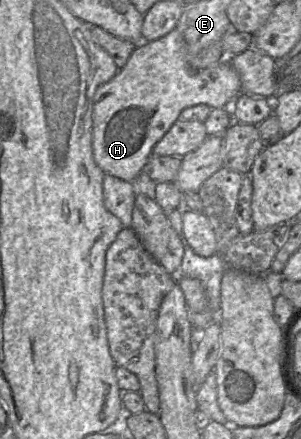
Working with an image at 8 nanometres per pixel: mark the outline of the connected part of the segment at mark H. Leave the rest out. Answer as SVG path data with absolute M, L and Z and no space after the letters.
M174 28L171 32L169 32L166 36L154 40L151 42L140 42L137 43L137 48L132 52L129 57L126 65L119 69L117 74L108 82L100 85L94 95L94 104L93 104L93 139L92 139L92 147L94 153L94 159L97 165L103 170L105 174L109 174L115 177L118 177L127 182L133 182L139 174L144 171L144 168L153 154L154 146L163 138L163 136L169 131L171 126L178 120L180 113L189 107L206 104L210 106L212 109L215 108L225 108L230 107L236 97L241 93L241 80L236 72L236 70L230 65L228 62L228 58L220 62L214 66L203 68L197 70L197 73L190 72L190 65L187 62L187 44L182 35L182 33Z

